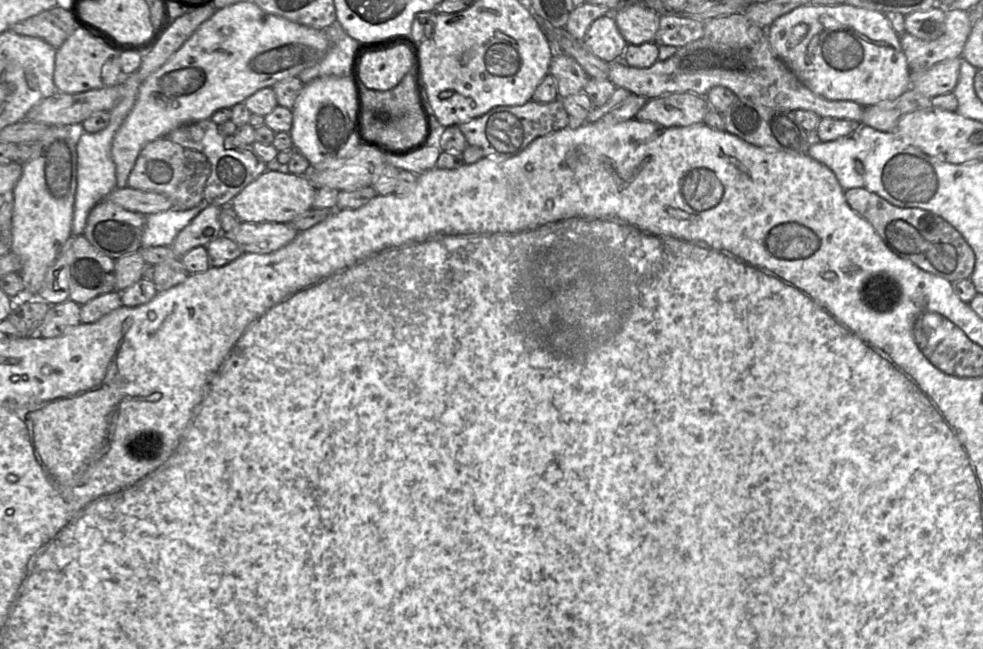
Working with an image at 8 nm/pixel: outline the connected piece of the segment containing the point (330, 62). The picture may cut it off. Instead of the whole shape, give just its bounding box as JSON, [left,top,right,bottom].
[297,21,358,84]

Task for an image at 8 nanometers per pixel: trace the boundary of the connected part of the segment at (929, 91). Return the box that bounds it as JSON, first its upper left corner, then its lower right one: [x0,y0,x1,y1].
[911,58,960,98]

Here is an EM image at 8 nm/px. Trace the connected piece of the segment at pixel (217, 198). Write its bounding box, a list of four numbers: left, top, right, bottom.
[166,118,267,207]

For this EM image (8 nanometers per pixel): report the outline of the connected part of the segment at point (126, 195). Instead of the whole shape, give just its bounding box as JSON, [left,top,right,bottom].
[106,187,172,216]

